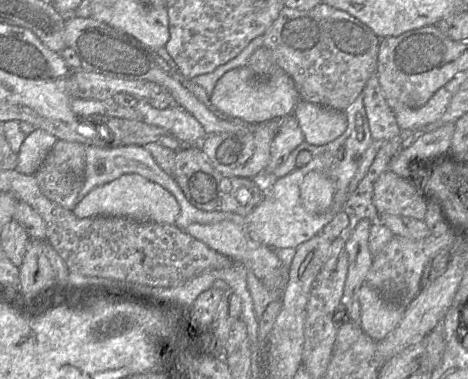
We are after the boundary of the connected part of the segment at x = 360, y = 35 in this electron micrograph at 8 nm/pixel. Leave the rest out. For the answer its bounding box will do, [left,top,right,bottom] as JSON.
[263,3,381,112]

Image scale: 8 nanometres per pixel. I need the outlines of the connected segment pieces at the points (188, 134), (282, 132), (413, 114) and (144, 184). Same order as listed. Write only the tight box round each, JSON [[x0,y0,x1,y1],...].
[[134,101,206,147],[262,114,304,177],[392,88,450,134],[72,174,180,224]]

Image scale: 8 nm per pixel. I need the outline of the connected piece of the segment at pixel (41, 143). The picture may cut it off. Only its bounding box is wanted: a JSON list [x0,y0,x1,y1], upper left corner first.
[16,128,57,176]

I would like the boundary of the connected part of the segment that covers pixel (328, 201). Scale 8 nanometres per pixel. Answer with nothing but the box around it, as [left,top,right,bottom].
[300,172,335,214]

